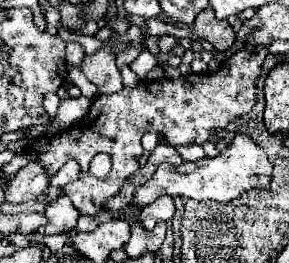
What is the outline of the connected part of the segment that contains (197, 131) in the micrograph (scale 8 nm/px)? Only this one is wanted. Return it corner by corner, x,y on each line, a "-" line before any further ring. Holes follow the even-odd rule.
247,45
241,51
237,51
231,59
223,61
223,67
219,71
209,71
209,73
189,73
189,75
181,75
179,79
157,79
157,81
139,81
135,87
123,87
119,93
113,95
97,95
91,101
91,107
87,111
87,115
73,127
63,129
61,133
55,135
41,135
31,143
31,151
29,147
23,151
29,155
29,161
41,163
45,167
45,173
49,177
55,177
55,173
61,169
61,165
67,163
67,159
77,159
80,165
80,177
76,182
67,184
63,192
69,197
73,206
79,213
87,215
95,215
101,211
103,203
117,195
121,191
121,185
125,179
129,179
137,169
139,169
139,157
143,155
143,147
141,147
141,137
147,131
155,131
159,135
163,135
173,147
177,145
203,145
205,141
209,141
211,137
215,137
215,133
223,131
235,117
241,117
245,113
249,113
255,105
255,83
261,75
261,65
265,61
265,57
269,55
269,45
-
97,153
107,153
111,155
111,173
105,179
97,179
89,173
91,159

